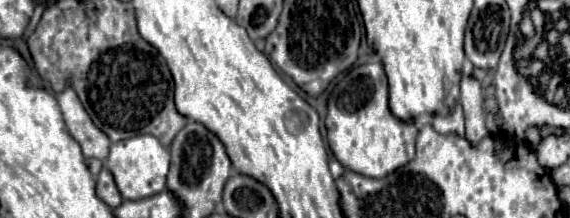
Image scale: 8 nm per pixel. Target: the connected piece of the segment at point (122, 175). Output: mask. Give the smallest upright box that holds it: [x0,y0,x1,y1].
[107,135,169,199]

